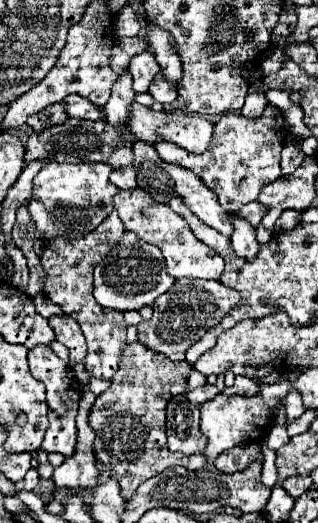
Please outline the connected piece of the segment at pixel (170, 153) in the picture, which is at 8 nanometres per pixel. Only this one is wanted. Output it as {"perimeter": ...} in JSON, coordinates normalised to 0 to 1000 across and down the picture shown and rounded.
{"perimeter":[[[846,201],[802,231],[764,220],[701,220],[676,239],[664,281],[638,296],[607,296],[531,270],[494,270],[481,281],[513,308],[601,323],[638,350],[651,350],[651,358],[689,377],[708,403],[752,403],[770,388],[802,384],[840,350],[884,338],[877,296],[896,258],[903,247],[884,212],[865,201]]]}

